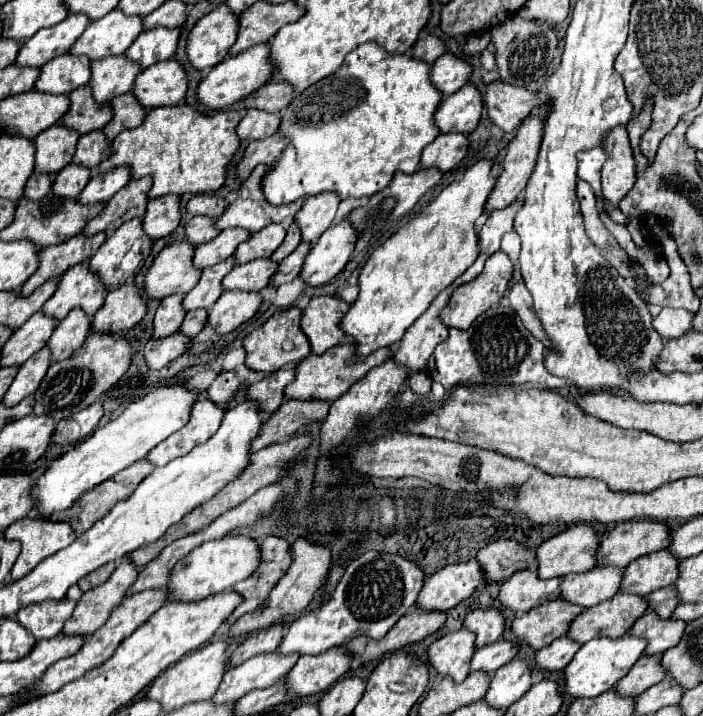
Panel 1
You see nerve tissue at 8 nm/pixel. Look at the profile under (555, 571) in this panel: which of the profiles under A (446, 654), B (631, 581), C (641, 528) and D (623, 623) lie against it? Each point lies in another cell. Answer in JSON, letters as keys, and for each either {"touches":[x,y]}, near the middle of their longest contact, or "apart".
{"A":"apart","B":"apart","C":{"touches":[595,551]},"D":"apart"}

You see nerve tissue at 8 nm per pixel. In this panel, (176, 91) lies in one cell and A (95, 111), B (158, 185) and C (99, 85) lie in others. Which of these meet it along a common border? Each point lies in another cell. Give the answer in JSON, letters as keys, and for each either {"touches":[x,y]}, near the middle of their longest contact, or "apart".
{"A":"apart","B":{"touches":[164,106]},"C":{"touches":[134,79]}}

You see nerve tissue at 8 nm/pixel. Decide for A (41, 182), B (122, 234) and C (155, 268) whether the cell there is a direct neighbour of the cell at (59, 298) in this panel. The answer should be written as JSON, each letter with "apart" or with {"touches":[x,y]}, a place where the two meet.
{"A":"apart","B":{"touches":[96,276]},"C":"apart"}

